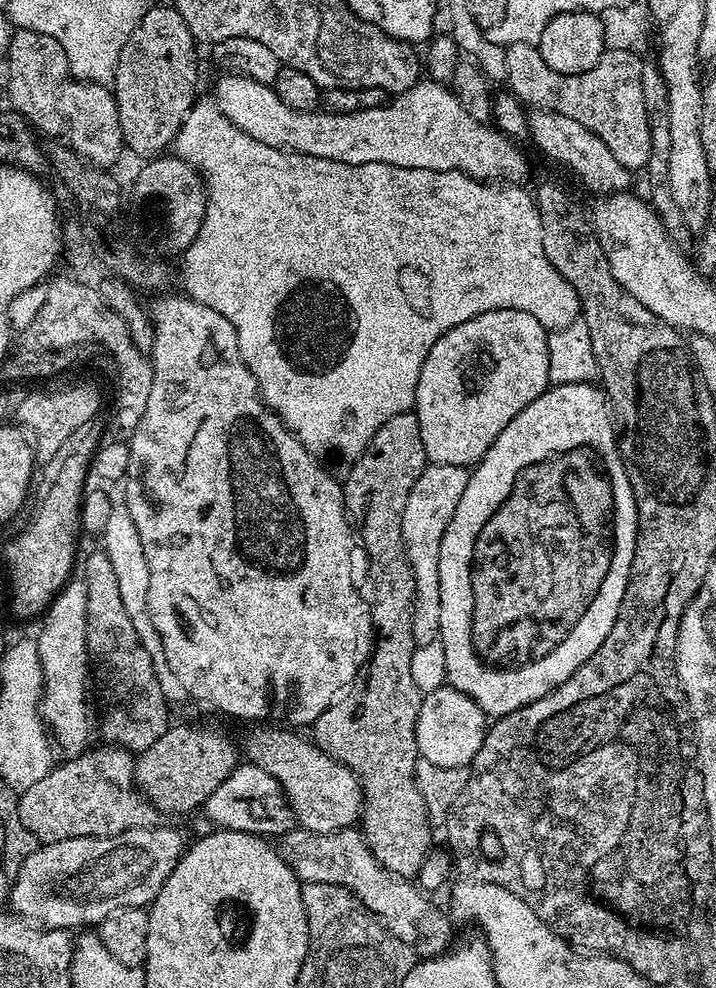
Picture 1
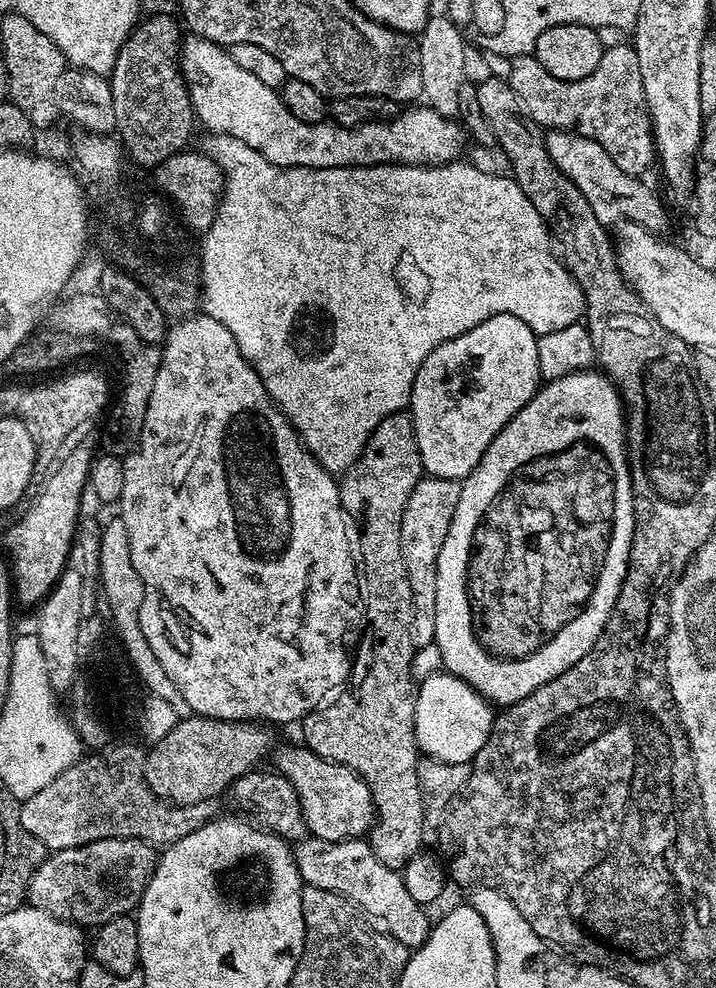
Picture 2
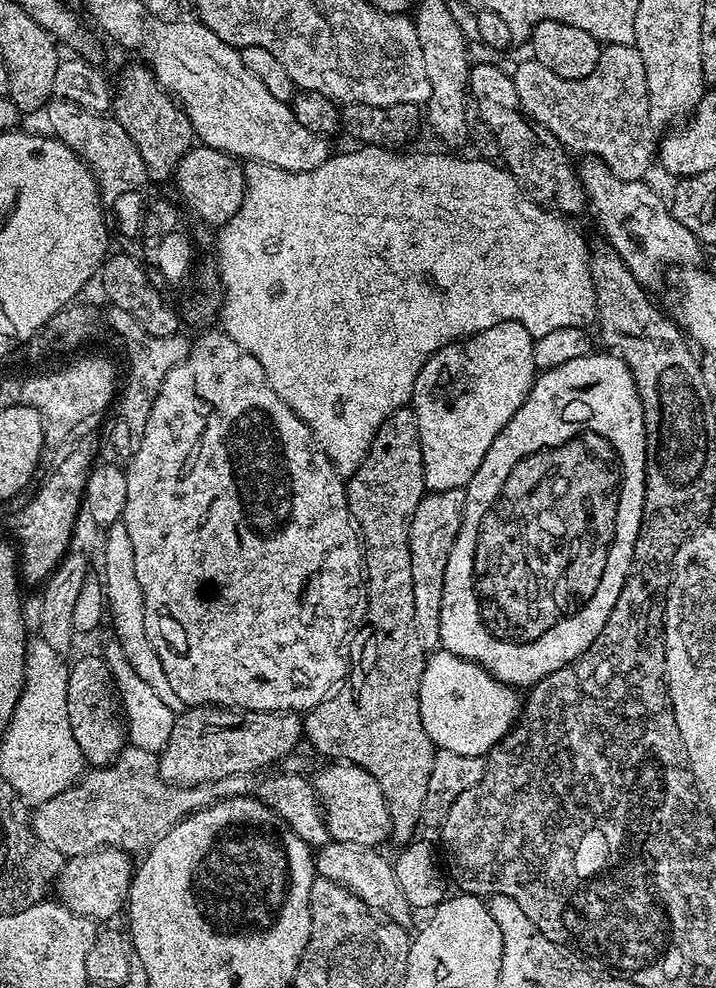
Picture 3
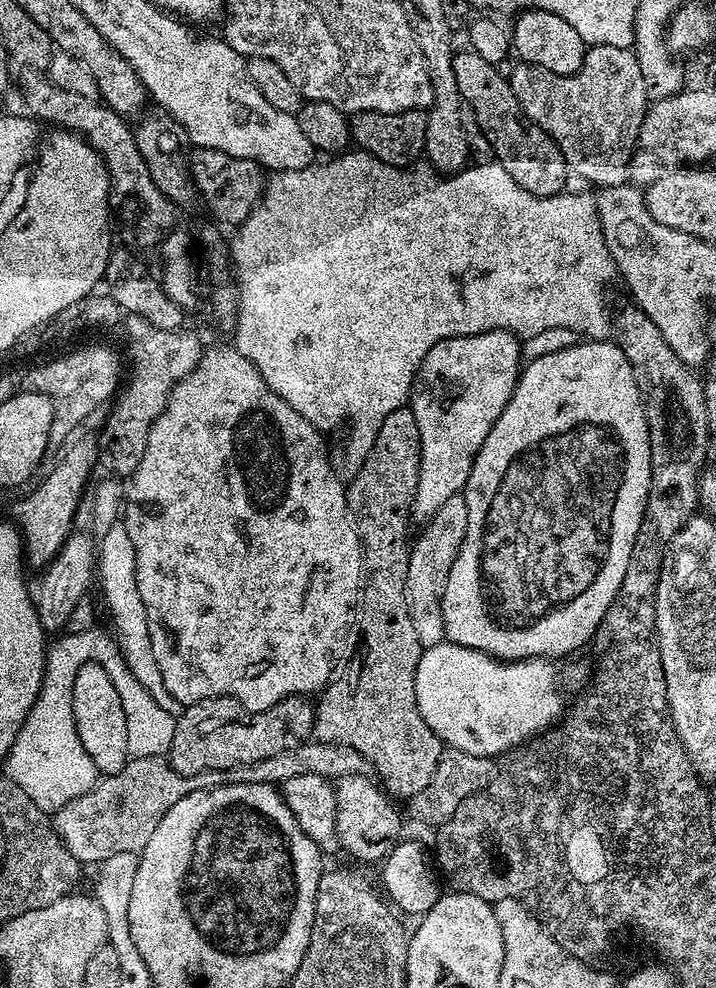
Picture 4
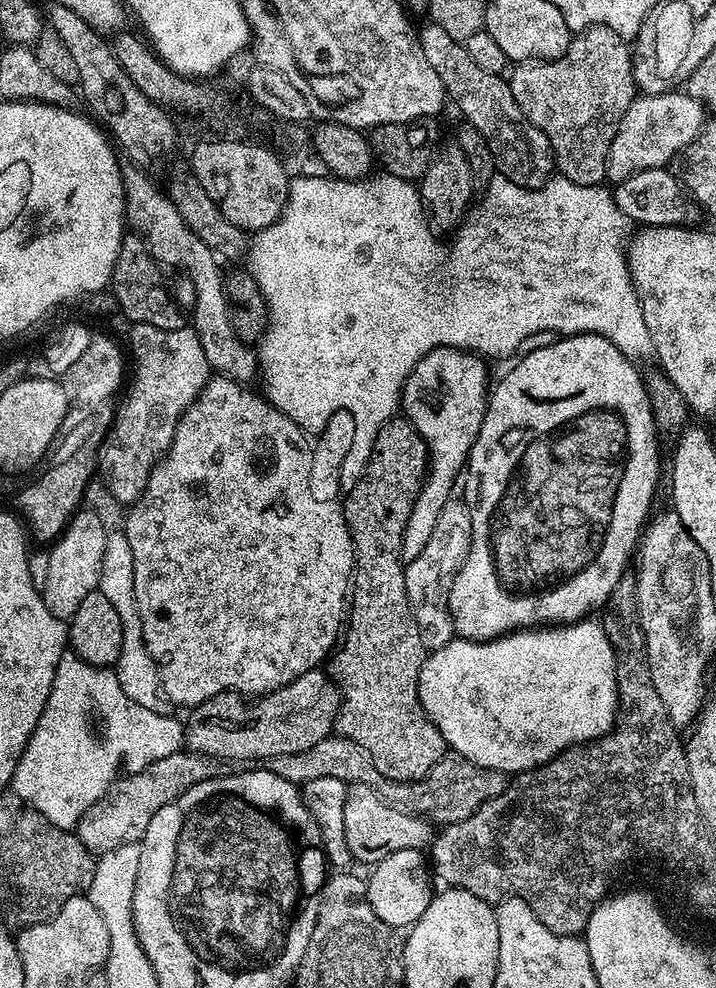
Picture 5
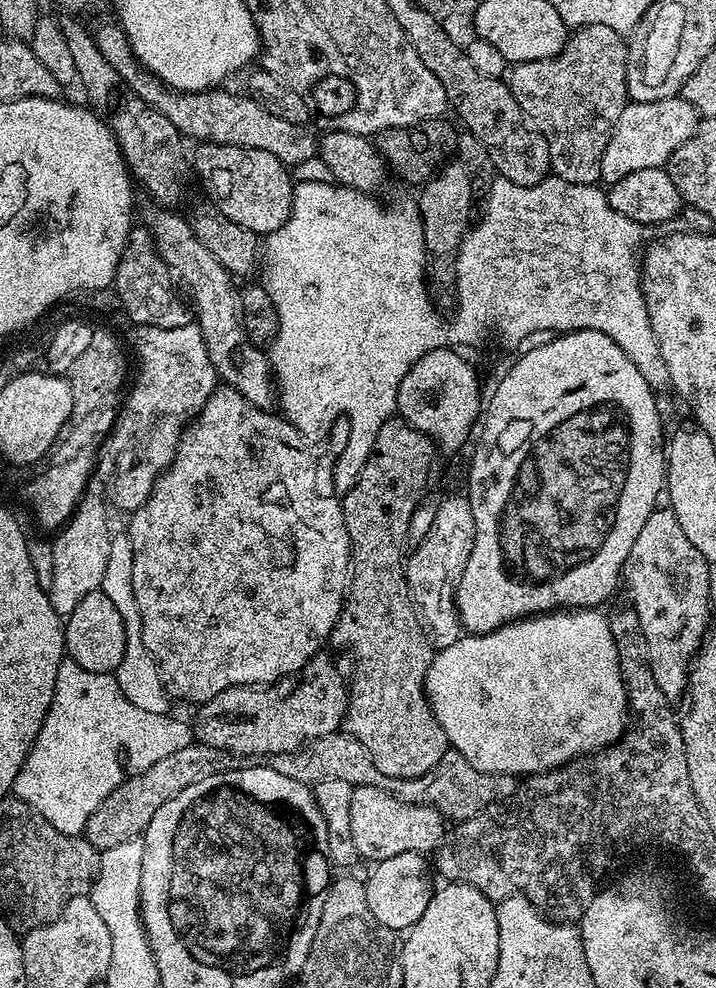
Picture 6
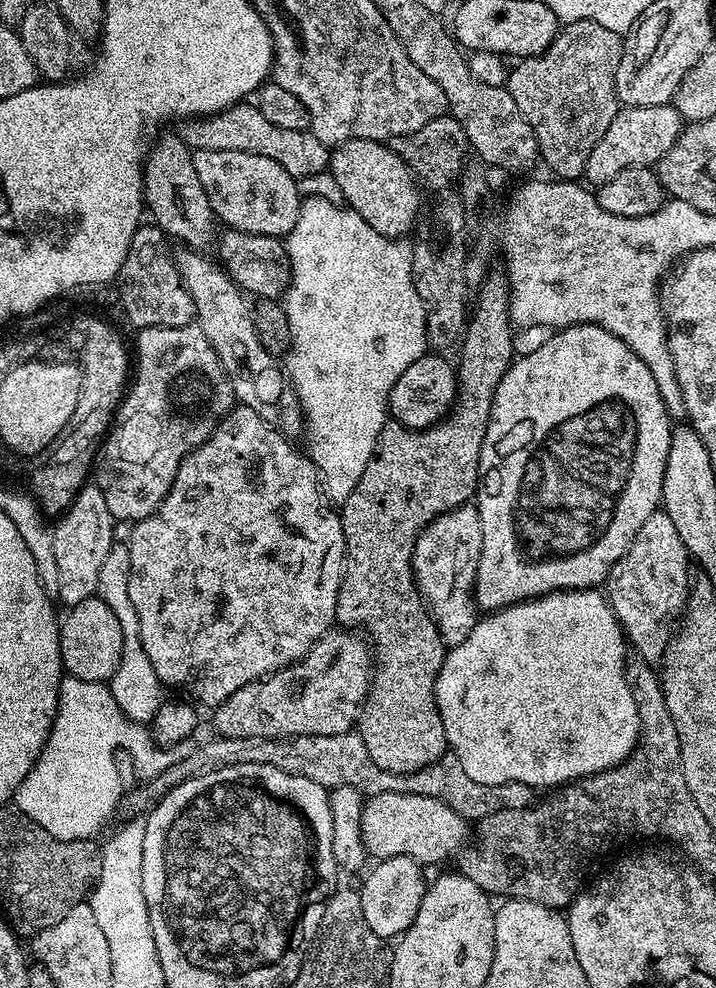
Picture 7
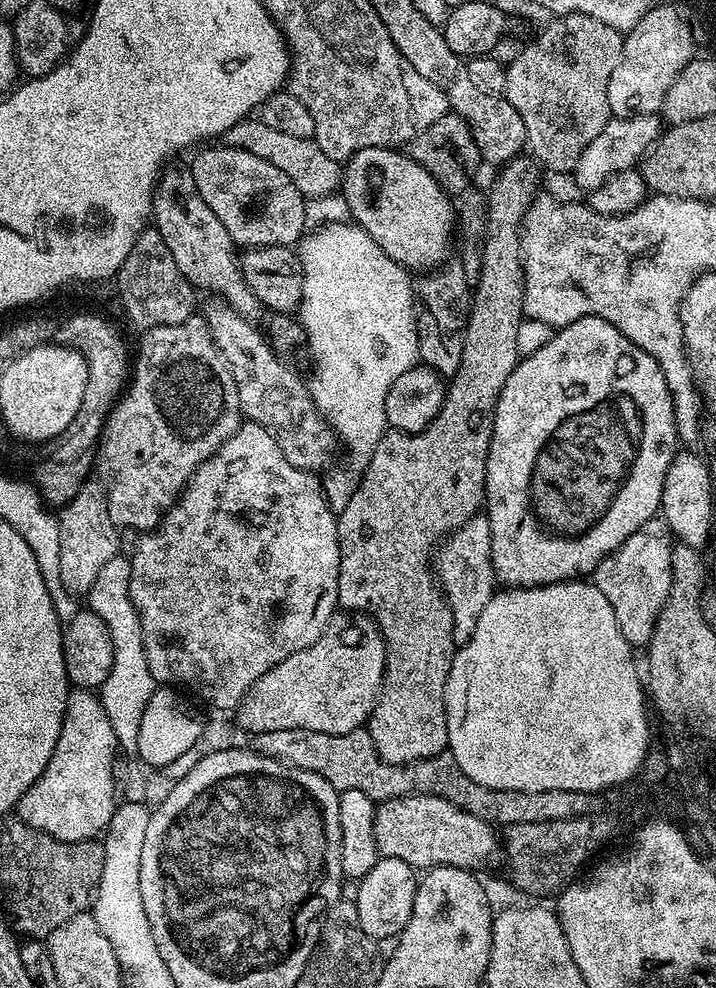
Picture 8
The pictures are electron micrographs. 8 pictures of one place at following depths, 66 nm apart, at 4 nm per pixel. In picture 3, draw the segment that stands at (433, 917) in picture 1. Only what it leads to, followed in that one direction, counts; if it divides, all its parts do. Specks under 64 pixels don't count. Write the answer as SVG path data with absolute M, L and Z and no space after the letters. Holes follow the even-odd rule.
M332 840L315 849L317 877L321 880L338 882L346 890L354 893L366 907L387 918L391 923L407 925L408 919L414 915L414 909L408 904L406 895L398 884L393 861L389 857L384 857L382 853L383 851L374 848Z

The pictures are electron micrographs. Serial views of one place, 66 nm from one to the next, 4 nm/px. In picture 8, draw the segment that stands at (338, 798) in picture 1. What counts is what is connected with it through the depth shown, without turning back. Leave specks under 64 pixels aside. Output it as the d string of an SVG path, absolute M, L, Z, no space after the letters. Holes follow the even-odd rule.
M399 796L377 803L374 842L381 857L398 858L412 869L484 868L501 851L497 829L437 796Z

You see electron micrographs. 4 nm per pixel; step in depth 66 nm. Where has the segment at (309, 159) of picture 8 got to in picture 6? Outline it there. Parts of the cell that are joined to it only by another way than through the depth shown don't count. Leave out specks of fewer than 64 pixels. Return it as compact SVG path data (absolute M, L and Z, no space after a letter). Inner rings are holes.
M104 24L95 29L96 45L102 54L114 66L121 81L142 102L146 102L154 110L158 110L174 126L180 135L192 142L206 144L221 144L222 146L242 146L250 150L266 150L266 154L274 154L286 166L304 164L315 157L318 152L317 133L311 132L311 127L286 122L286 118L277 118L270 114L257 100L247 94L235 96L224 90L209 90L206 92L178 92L168 87L163 80L159 80L153 72L143 67L131 48L128 47L119 27Z

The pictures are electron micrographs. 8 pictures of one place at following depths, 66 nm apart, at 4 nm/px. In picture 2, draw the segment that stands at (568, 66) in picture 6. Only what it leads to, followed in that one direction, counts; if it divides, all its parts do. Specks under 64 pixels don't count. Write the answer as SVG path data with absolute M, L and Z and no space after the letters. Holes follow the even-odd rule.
M631 43L605 47L602 60L594 74L581 81L559 81L552 77L535 55L514 57L507 65L506 79L516 99L520 101L523 115L533 125L544 130L576 132L579 136L598 142L606 154L614 160L614 166L631 176L643 177L648 167L653 167L656 141L652 139L652 119L648 117L648 103L642 86L642 70L638 66L638 54Z

